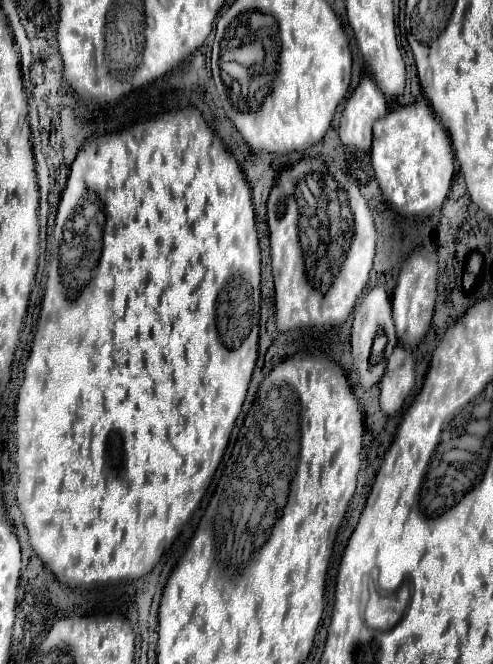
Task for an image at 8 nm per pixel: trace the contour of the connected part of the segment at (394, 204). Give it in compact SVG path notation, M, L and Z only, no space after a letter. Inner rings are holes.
M423 101L397 107L375 123L371 165L389 207L403 217L429 217L439 211L455 175L455 155L449 133Z

